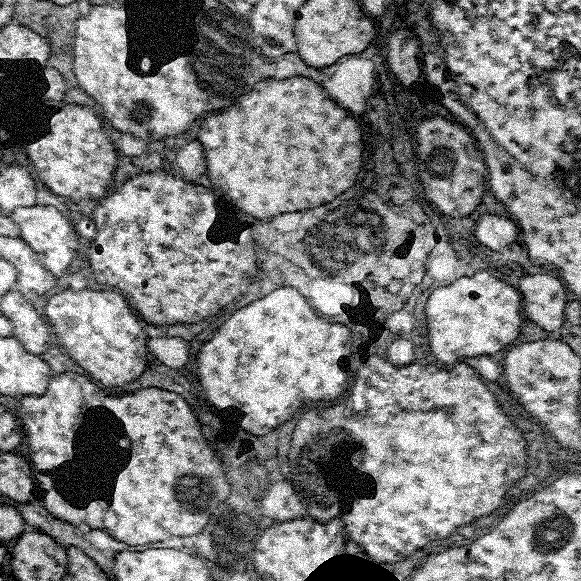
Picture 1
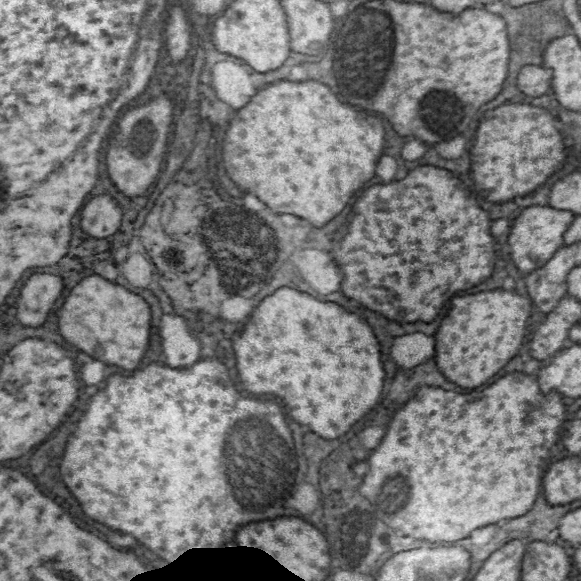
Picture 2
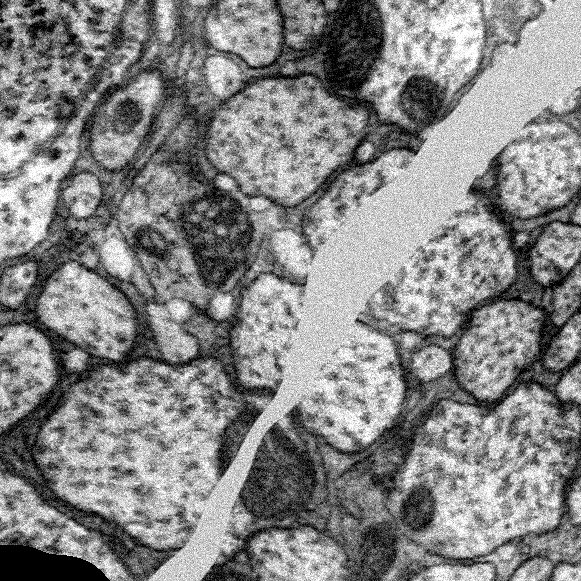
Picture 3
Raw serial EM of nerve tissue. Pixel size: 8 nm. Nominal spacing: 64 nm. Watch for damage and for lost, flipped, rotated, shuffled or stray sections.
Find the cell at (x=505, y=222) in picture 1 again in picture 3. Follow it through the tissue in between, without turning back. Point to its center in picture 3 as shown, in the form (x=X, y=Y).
(x=81, y=196)

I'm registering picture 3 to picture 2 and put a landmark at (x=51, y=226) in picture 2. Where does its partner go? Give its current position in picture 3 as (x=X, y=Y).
(x=28, y=209)

